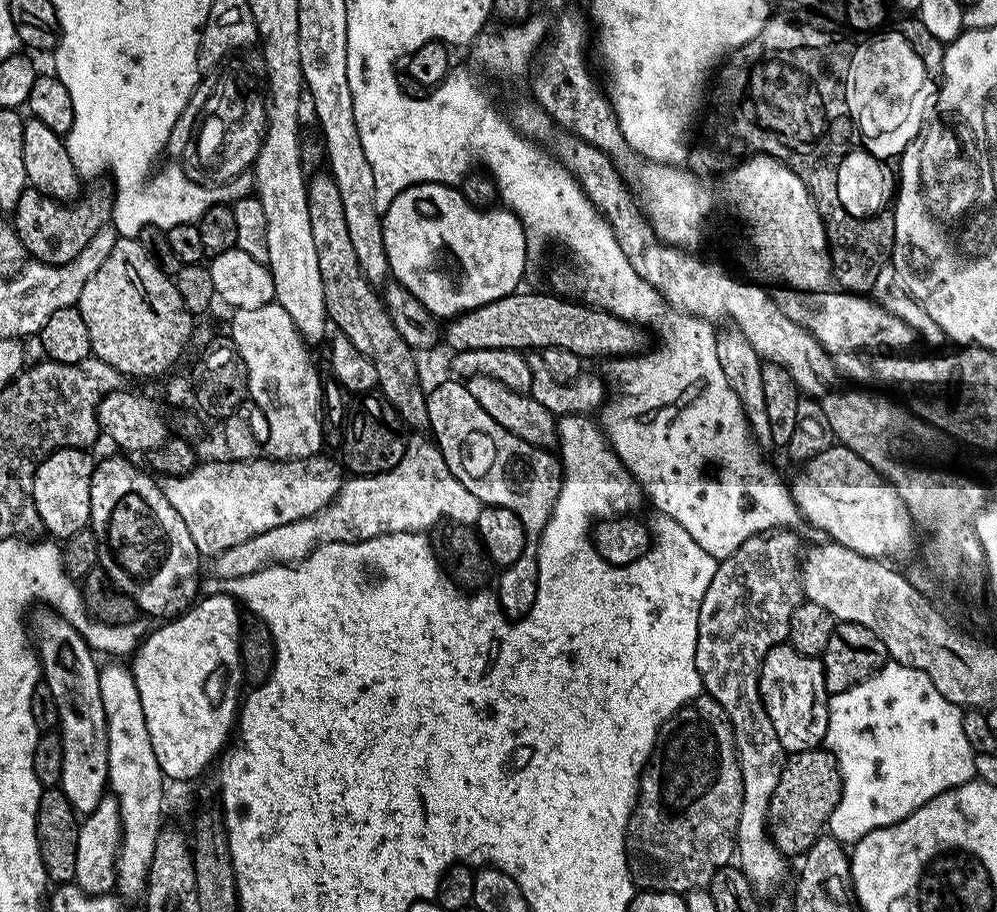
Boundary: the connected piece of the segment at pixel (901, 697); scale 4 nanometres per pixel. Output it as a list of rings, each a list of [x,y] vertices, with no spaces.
[[[895,662],[883,664],[880,671],[849,692],[831,693],[824,744],[840,767],[842,798],[838,806],[834,806],[834,814],[830,814],[827,835],[842,845],[851,846],[874,830],[897,824],[930,802],[930,798],[973,779],[977,753],[972,751],[970,742],[966,742],[966,730],[962,730],[963,717],[964,712],[957,704],[938,694],[926,673]]]

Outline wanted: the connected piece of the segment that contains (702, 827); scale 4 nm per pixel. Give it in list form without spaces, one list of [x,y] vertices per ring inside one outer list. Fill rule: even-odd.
[[[701,694],[679,708],[660,728],[656,745],[640,774],[636,803],[628,819],[628,834],[624,837],[628,869],[637,889],[681,894],[693,892],[696,888],[707,889],[714,874],[729,867],[733,859],[743,793],[742,770],[730,718],[713,696]]]

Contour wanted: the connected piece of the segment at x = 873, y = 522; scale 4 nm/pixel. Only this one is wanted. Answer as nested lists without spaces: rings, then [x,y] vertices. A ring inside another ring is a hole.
[[[834,446],[830,450],[822,450],[813,460],[803,461],[800,473],[790,480],[792,498],[801,517],[809,520],[820,532],[828,532],[827,539],[834,544],[841,544],[858,554],[868,556],[872,560],[892,558],[888,556],[904,556],[912,548],[916,536],[912,533],[914,521],[909,516],[896,487],[888,483],[880,473],[870,467],[862,457],[854,454],[854,450],[843,446]]]

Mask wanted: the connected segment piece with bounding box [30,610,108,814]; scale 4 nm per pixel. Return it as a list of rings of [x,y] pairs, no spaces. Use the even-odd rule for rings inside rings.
[[[33,611],[30,616],[30,636],[40,658],[43,683],[47,684],[56,704],[58,735],[62,742],[62,778],[58,787],[64,791],[77,814],[87,814],[95,810],[108,788],[108,739],[106,710],[102,710],[100,668],[98,663],[96,664],[97,657],[84,640],[81,629],[66,622],[55,611],[38,611],[40,612]]]

